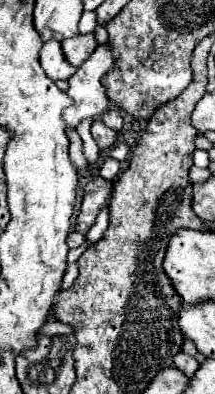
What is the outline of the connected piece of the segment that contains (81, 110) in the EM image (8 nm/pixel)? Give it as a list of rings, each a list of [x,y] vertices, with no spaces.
[[[109,44],[97,46],[97,50],[81,64],[81,68],[69,78],[67,94],[73,98],[73,104],[65,110],[63,118],[69,126],[77,126],[83,118],[99,118],[109,100],[101,78],[113,68],[113,56]]]

